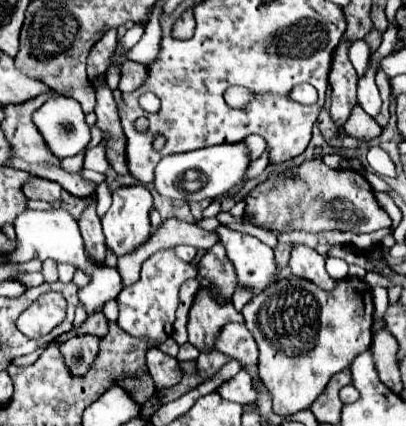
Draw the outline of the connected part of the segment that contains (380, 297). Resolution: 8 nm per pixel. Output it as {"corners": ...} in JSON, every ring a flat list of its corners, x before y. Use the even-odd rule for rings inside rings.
{"corners":[[373,287,373,305,375,305,375,317,379,317,383,321,383,315,389,307,389,299,387,299,387,289,385,287]]}

